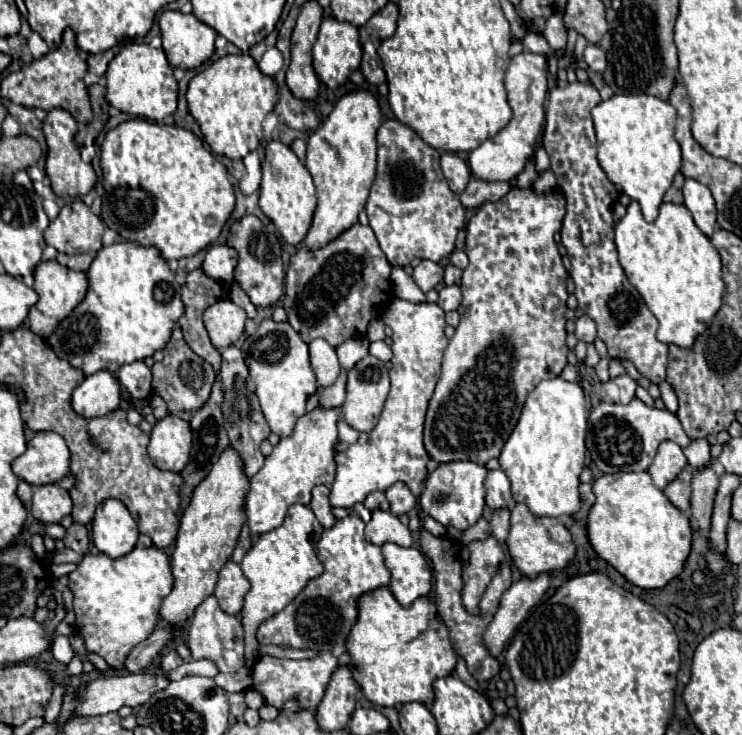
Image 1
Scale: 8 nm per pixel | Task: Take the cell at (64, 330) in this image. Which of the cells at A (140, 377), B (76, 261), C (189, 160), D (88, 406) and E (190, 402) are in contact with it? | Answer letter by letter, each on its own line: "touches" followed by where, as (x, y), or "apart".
A: touches (127, 363)
B: touches (90, 263)
C: touches (147, 246)
D: touches (101, 370)
E: touches (170, 337)

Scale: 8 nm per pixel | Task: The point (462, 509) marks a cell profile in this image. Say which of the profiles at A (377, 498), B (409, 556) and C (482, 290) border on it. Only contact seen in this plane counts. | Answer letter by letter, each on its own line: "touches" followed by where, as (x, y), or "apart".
A: apart
B: apart
C: touches (463, 460)

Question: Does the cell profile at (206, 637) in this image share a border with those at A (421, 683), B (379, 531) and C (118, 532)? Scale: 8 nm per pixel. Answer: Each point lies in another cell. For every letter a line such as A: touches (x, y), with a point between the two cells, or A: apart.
A: apart
B: apart
C: apart

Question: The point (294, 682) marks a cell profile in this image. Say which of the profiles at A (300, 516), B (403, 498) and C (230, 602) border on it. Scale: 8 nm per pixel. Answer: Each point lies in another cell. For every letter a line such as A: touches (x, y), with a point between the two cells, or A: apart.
A: touches (255, 660)
B: apart
C: apart

